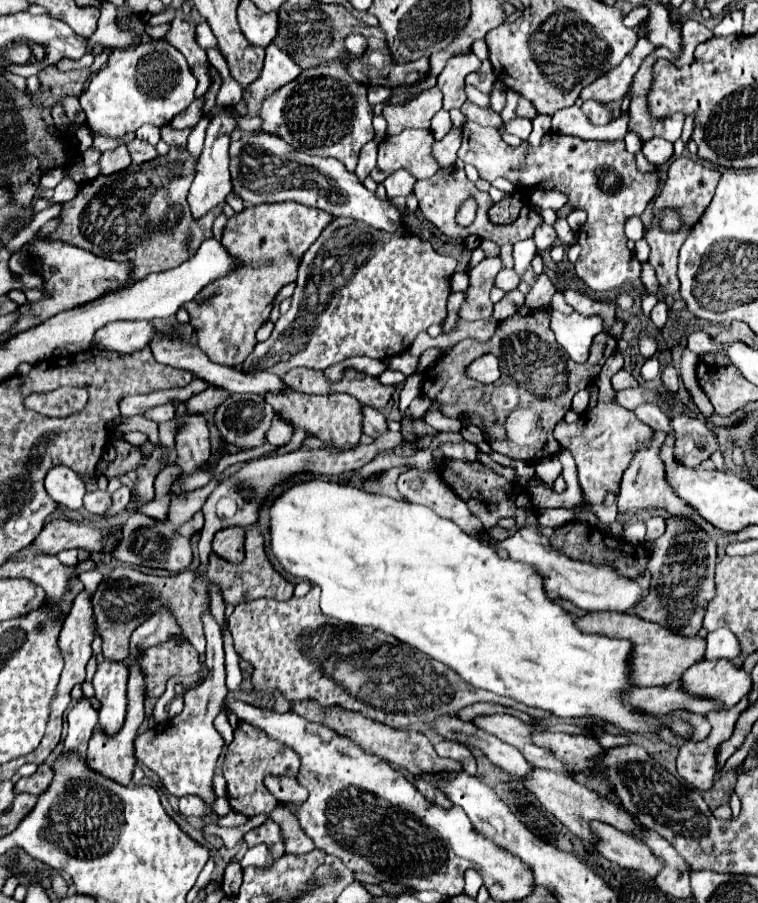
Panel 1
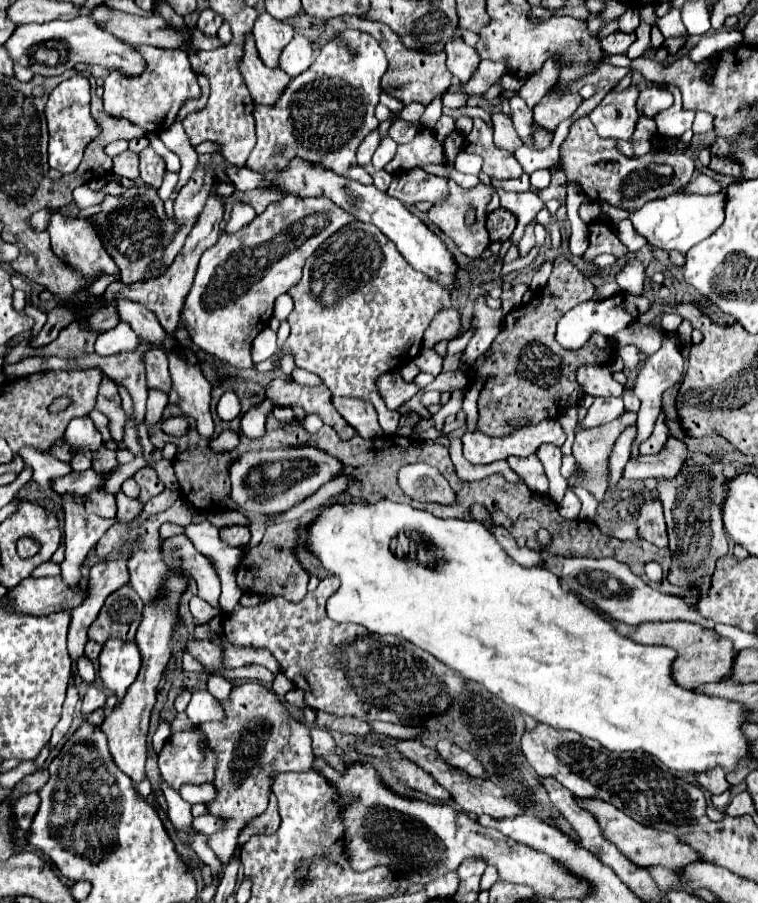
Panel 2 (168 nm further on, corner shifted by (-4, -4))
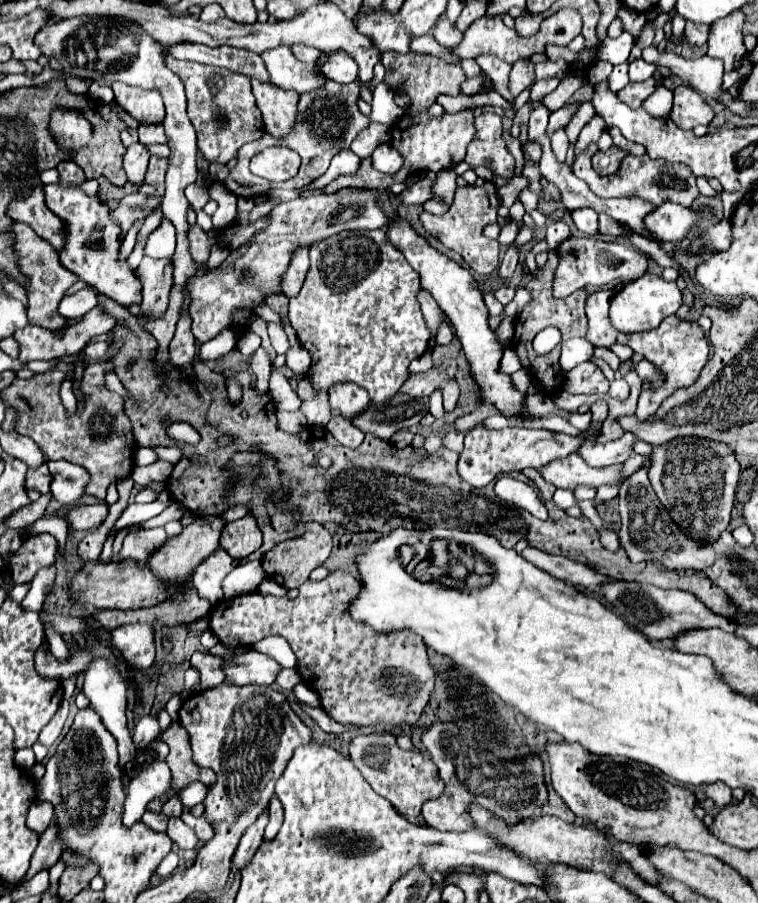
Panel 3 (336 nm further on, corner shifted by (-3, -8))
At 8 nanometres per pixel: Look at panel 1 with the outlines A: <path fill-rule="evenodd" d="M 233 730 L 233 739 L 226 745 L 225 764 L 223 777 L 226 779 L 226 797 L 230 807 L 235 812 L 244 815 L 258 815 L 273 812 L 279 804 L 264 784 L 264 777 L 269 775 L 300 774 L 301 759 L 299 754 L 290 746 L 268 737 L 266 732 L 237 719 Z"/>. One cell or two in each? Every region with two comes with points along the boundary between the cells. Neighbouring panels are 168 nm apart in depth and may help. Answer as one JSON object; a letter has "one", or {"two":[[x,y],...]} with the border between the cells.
{"A":"one"}

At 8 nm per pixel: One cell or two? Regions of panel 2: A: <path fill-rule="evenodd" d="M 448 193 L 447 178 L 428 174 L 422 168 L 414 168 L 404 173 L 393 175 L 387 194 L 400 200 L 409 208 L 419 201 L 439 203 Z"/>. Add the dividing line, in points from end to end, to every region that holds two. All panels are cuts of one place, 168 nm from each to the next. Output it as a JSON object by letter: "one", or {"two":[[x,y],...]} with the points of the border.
{"A":"one"}

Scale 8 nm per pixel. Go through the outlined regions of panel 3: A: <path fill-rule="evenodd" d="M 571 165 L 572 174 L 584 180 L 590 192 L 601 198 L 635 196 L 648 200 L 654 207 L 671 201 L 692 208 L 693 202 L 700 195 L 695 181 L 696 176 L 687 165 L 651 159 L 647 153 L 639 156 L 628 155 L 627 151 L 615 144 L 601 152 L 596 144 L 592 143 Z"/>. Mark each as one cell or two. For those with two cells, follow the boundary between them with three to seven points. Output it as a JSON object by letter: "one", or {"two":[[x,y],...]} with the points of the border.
{"A":{"two":[[597,149],[590,160],[591,165],[602,174],[616,172],[627,154]]}}

